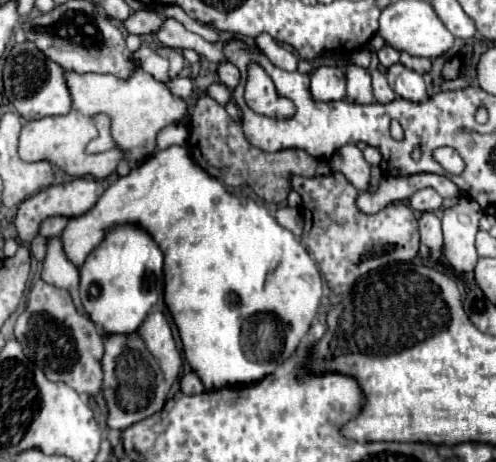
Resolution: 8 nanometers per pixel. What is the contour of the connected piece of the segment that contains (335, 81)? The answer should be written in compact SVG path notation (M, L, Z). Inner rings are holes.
M319 66L311 74L311 94L315 100L343 100L345 72L339 66Z

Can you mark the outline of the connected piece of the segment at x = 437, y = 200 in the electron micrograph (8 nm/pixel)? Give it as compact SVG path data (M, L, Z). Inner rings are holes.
M423 188L423 190L417 190L417 192L409 198L409 204L411 204L411 208L417 210L417 212L433 212L433 210L441 208L443 198L441 198L433 188Z

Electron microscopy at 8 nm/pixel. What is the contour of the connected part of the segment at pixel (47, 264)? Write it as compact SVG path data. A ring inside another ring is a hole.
M49 238L49 248L47 248L47 256L43 262L43 272L41 278L53 286L63 286L69 290L69 294L73 296L73 302L77 306L77 310L85 314L81 300L79 300L79 270L75 264L71 264L63 252L61 246L61 238Z

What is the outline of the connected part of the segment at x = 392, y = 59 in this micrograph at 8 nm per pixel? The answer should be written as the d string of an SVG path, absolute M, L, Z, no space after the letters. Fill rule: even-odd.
M385 44L385 46L377 52L377 56L379 56L379 62L381 62L385 68L389 68L389 66L393 66L393 64L399 62L399 50L395 50L395 48L389 46L389 44Z

